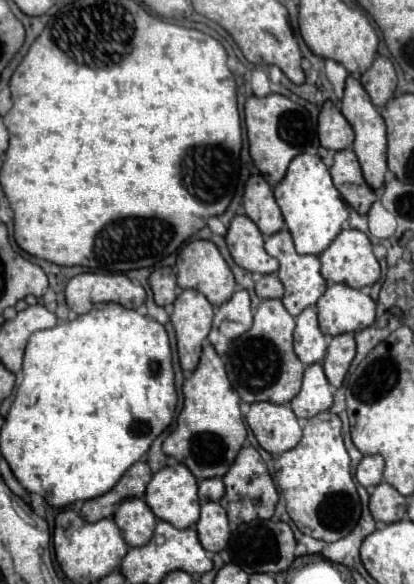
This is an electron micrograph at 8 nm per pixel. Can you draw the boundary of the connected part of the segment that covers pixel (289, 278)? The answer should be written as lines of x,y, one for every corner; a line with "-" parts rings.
279,230
277,234
269,236
265,240
265,250
279,260
279,270
277,270
277,276
279,280
283,282
285,286
285,296
283,296
283,304
287,308
287,312
291,316
297,316
301,314
305,308
309,306
315,306
319,296
325,292
325,280
323,276
319,274
319,258
317,256
301,256
295,252
295,246
293,246
293,240
291,240
291,234
287,230

